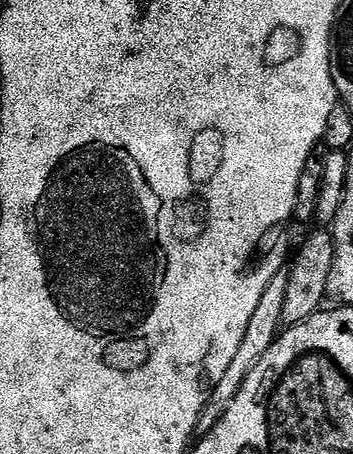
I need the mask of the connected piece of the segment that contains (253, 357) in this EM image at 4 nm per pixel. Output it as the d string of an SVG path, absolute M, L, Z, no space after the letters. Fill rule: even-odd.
M282 270L275 274L275 278L271 278L271 282L267 282L267 290L263 290L263 298L259 298L259 306L255 306L255 314L251 314L251 322L247 322L247 334L243 334L243 342L239 342L239 351L235 354L235 359L231 361L231 366L227 366L223 378L219 378L219 382L213 387L199 414L198 433L210 432L215 422L219 422L223 414L227 414L227 406L231 406L231 402L235 402L235 394L243 390L243 382L247 382L251 370L259 366L259 358L263 358L263 354L267 354L267 350L271 350L271 346L277 341L283 328L281 319L283 318L283 301L287 295L288 277L288 271Z

